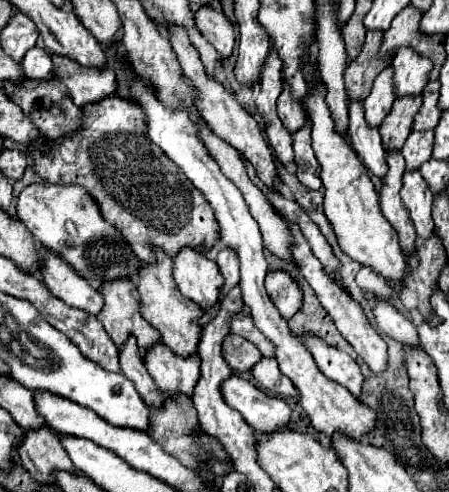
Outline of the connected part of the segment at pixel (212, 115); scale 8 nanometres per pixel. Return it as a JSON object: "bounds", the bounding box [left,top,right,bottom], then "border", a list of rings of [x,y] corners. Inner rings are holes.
{"bounds":[169,29,277,189],"border":[[[171,29],[169,31],[169,41],[173,45],[173,51],[181,63],[181,69],[185,73],[185,77],[191,79],[191,83],[195,85],[197,89],[197,107],[201,109],[201,115],[203,119],[207,121],[207,125],[211,127],[211,131],[221,137],[225,143],[229,143],[231,147],[235,147],[257,171],[259,179],[269,187],[269,189],[275,189],[275,179],[277,179],[277,167],[275,167],[275,161],[273,161],[273,153],[269,149],[269,145],[265,143],[263,135],[261,135],[261,129],[259,129],[259,123],[237,103],[235,95],[227,93],[225,87],[211,79],[207,73],[205,73],[205,67],[199,59],[199,53],[197,49],[191,45],[191,41],[187,39],[187,31],[185,29]]]}

